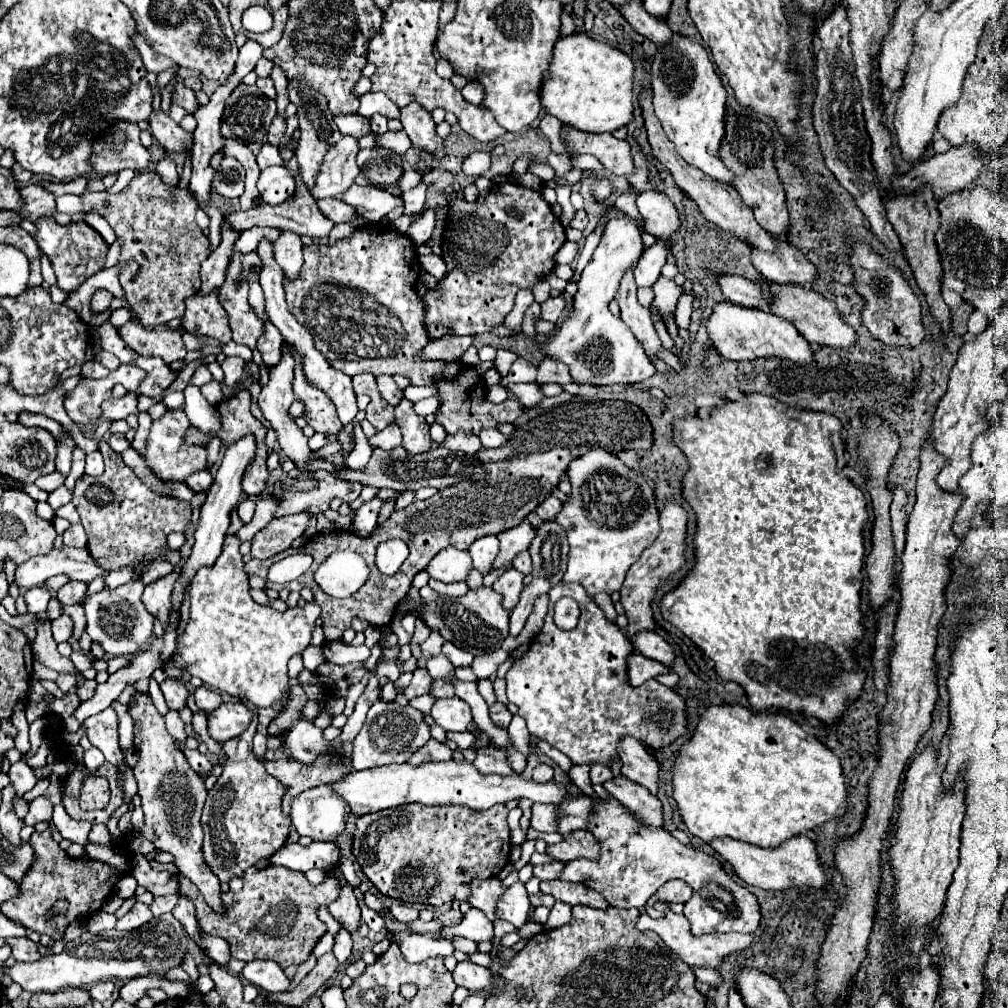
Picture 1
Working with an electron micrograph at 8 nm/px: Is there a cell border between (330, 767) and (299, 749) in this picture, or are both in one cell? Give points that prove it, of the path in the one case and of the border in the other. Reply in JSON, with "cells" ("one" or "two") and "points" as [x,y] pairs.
{"cells":"two","points":[[266,760],[274,761],[275,759],[285,757],[285,759],[297,760],[304,764],[313,764],[321,755],[327,753],[334,754]]}

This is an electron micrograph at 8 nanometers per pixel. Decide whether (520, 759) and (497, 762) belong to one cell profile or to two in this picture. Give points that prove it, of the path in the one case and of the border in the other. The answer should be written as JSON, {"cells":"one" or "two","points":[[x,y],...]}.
{"cells":"two","points":[[507,751],[508,764],[517,773]]}

